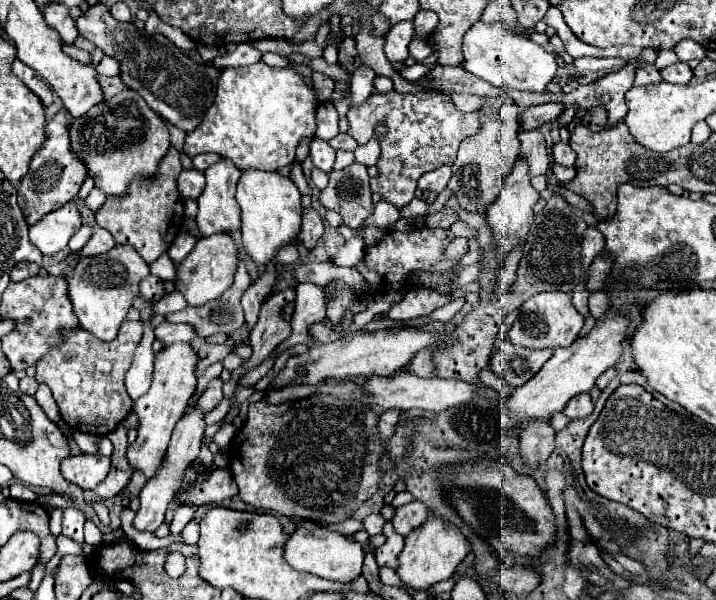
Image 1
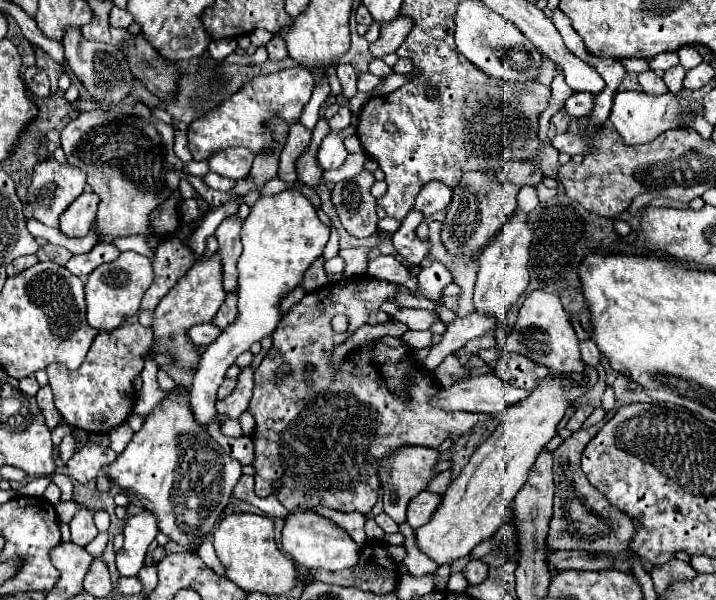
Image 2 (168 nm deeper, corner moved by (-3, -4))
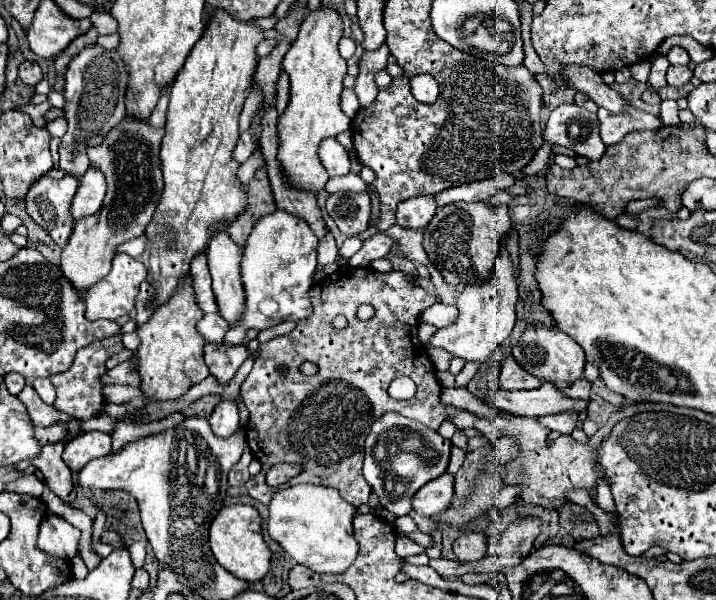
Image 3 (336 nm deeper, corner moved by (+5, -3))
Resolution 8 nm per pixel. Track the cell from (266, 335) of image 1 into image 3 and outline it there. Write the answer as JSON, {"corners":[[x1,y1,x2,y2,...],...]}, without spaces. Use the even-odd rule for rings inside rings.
{"corners":[[221,399,209,417,209,425,215,435,229,437,239,427,239,407,231,399]]}

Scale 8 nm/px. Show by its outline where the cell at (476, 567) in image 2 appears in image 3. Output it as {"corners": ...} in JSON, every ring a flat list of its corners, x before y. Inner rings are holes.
{"corners":[[463,531,453,545,453,551,461,563,471,563,485,557,487,551,487,537,483,533]]}

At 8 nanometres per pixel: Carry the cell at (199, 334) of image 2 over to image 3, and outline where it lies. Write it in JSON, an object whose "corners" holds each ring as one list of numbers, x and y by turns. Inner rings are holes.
{"corners":[[213,313,213,315,205,315,199,323,197,323,197,329,199,333,209,341,209,343,219,343,227,331,227,321,219,315,219,313]]}

